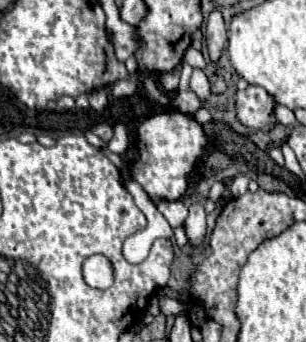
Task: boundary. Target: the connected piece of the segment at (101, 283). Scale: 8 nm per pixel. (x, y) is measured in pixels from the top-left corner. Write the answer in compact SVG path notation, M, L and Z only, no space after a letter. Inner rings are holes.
M93 254L83 262L83 278L91 288L105 290L113 284L113 264L103 254Z

